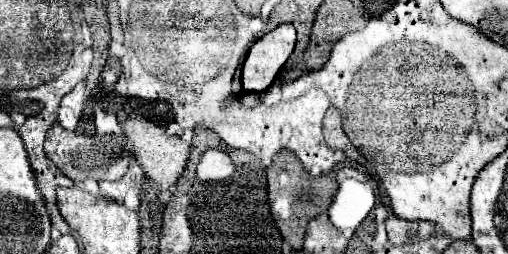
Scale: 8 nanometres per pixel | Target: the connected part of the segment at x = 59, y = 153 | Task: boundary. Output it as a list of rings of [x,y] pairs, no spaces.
[[[54,123],[48,133],[46,133],[46,143],[44,143],[46,157],[54,161],[54,165],[72,181],[86,181],[86,179],[120,179],[126,169],[128,161],[118,161],[118,159],[104,159],[104,165],[98,167],[98,151],[94,145],[90,145],[90,139],[84,135],[78,135],[74,131],[68,131]]]

